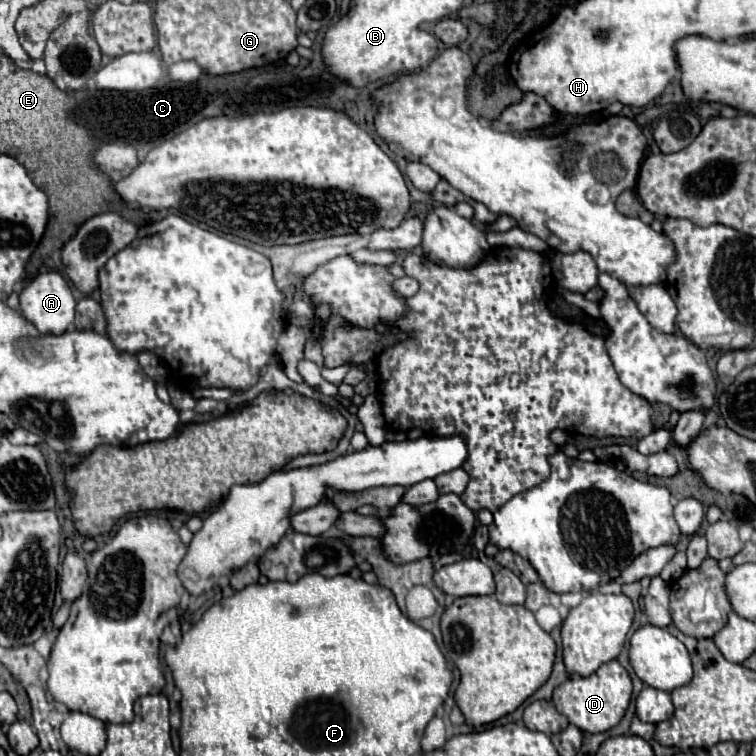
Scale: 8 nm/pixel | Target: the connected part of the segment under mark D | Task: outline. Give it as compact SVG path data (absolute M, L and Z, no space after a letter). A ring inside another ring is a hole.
M610 660L602 664L588 678L572 676L566 682L562 682L554 690L552 704L556 706L556 710L560 710L560 714L564 714L570 720L570 724L578 726L582 732L598 734L598 732L606 732L614 728L620 722L620 718L624 716L630 704L630 698L632 698L632 680L628 672L620 666L620 662Z

